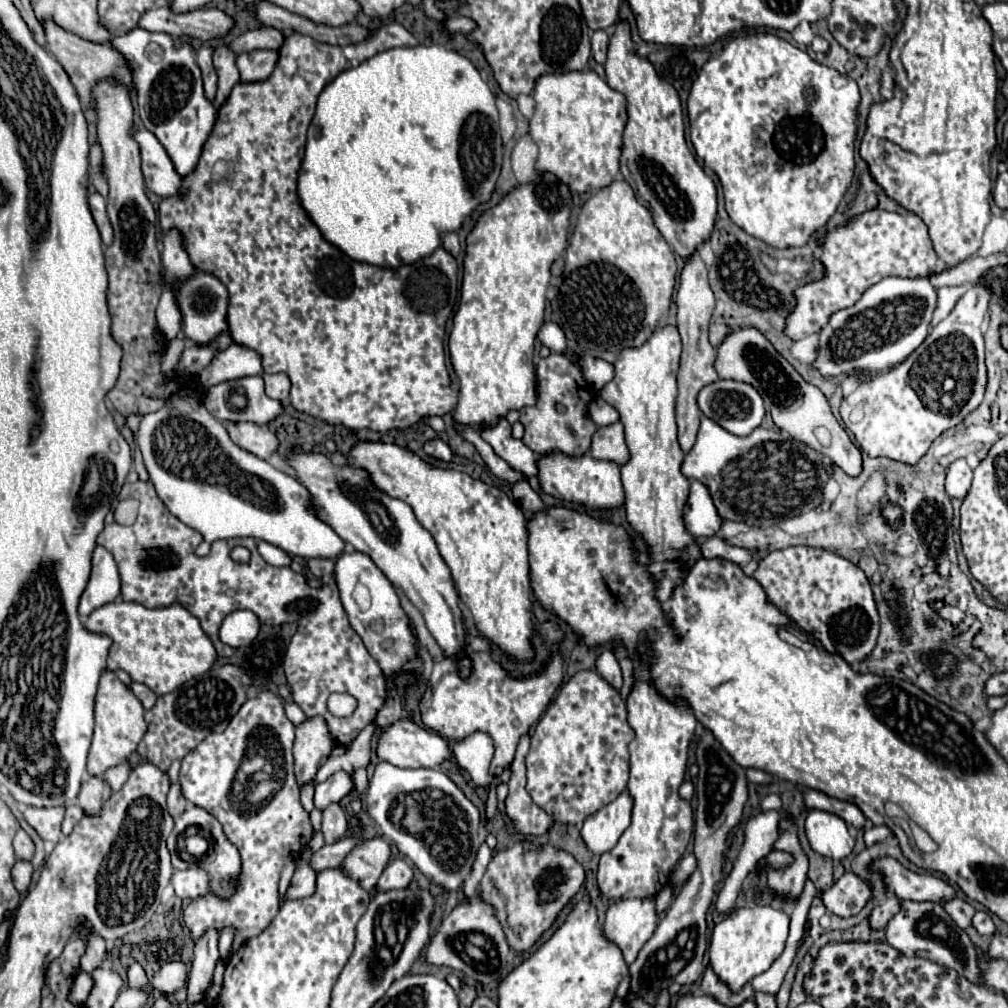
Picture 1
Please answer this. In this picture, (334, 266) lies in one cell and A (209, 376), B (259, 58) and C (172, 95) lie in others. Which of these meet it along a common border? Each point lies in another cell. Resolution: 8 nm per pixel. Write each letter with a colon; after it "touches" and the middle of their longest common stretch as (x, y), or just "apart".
A: touches (252, 350)
B: touches (265, 78)
C: touches (203, 145)

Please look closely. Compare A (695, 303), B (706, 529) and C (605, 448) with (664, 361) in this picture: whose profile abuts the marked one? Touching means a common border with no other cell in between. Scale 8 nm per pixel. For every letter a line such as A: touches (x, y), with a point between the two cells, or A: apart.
A: touches (677, 390)
B: touches (682, 513)
C: touches (625, 441)

